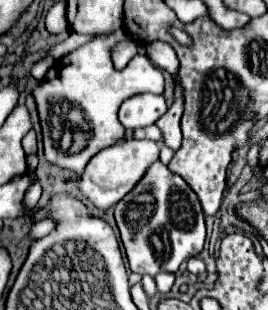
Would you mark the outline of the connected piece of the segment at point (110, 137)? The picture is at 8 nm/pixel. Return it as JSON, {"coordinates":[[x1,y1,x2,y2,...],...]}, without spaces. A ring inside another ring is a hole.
{"coordinates":[[116,30,112,34,106,34,104,38,98,36,90,40,72,54,66,54,64,58,54,62,46,76,34,86,32,94,42,126,44,156,50,164,82,174,84,166,94,154,108,146,114,146,124,138,124,126,118,122,120,104,136,94,164,92,162,70,156,68,144,54,134,56,122,72,114,70,110,48,120,40,126,40,124,30],[50,112,58,114,58,118,50,120]]}

